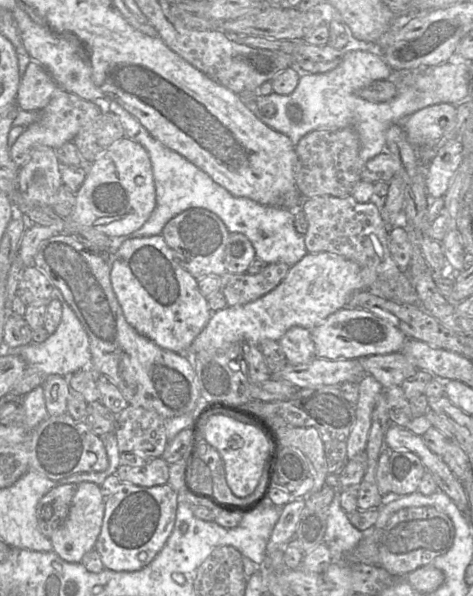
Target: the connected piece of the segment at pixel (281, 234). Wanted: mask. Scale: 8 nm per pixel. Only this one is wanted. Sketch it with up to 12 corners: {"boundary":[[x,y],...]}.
{"boundary":[[117,102],[125,137],[148,152],[156,205],[129,238],[160,235],[188,209],[216,214],[256,258],[308,253],[294,211],[231,195]]}

